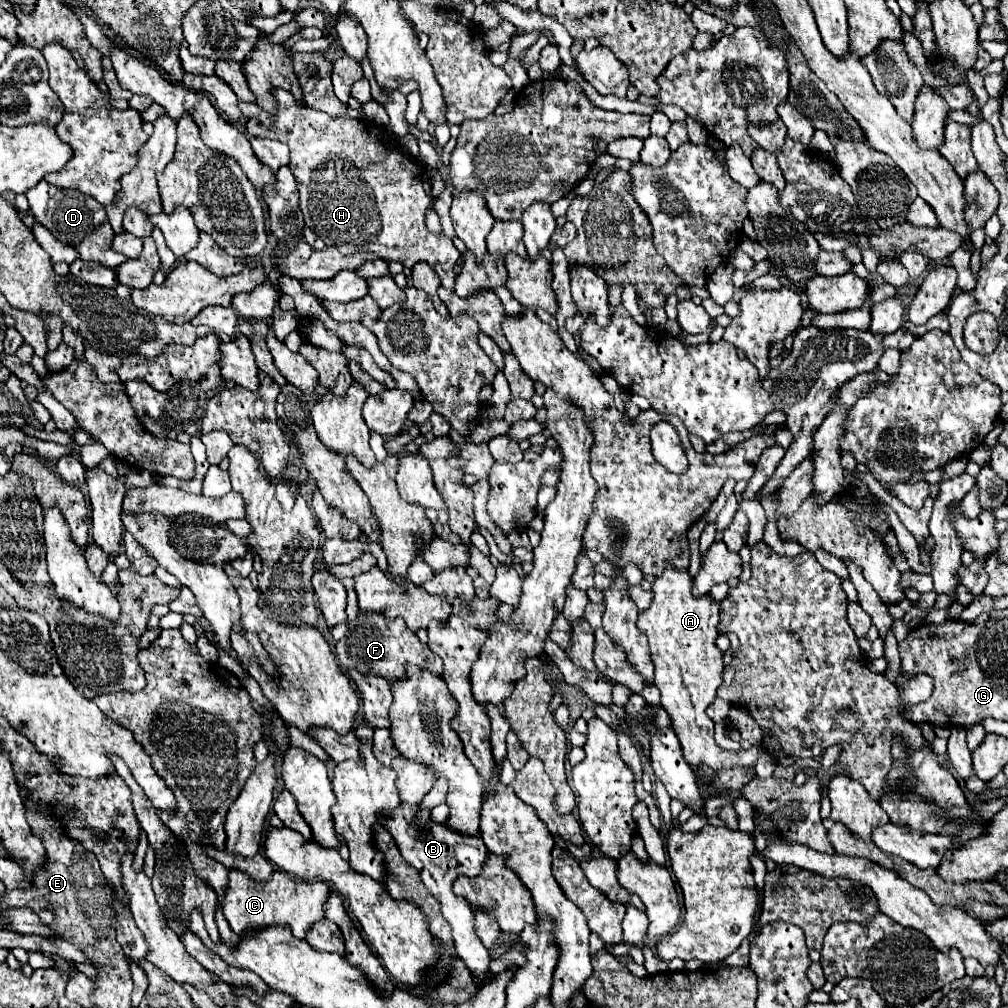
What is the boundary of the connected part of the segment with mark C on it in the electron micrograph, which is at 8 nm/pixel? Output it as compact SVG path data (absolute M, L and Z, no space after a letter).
M229 870L229 884L225 888L225 900L221 902L223 914L231 924L235 934L243 934L249 926L263 928L271 924L289 924L293 936L305 938L311 924L325 918L325 900L329 894L329 886L319 880L295 880L287 872L273 870L273 876L265 884L253 884L245 872Z

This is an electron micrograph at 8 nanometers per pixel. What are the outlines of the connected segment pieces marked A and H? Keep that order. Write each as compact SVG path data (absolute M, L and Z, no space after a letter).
M671 564L651 584L651 606L639 614L637 626L649 638L651 656L655 662L653 684L661 690L661 704L673 720L673 730L681 742L683 756L693 770L709 766L715 770L731 766L755 766L762 749L757 746L738 752L721 750L713 738L713 720L705 714L707 706L715 700L715 692L721 686L723 654L717 650L715 640L719 636L719 606L713 596L693 596L693 578L687 570L677 570Z
M275 88L273 96L277 100L277 116L267 116L263 122L259 118L249 118L247 134L273 138L285 142L291 148L289 168L297 182L299 208L303 212L305 226L311 228L327 246L335 246L341 254L347 256L357 252L373 252L385 262L395 260L407 268L411 268L413 262L423 260L437 272L443 287L453 290L453 266L457 264L461 254L453 246L451 238L447 238L445 234L431 234L427 230L425 216L427 210L433 206L433 198L423 188L422 174L426 170L401 148L397 136L365 118L357 120L347 114L333 118L325 112L313 110L303 100L297 100L291 92L285 92L281 88Z

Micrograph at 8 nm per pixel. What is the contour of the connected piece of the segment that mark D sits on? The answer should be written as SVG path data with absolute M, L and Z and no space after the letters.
M41 180L37 186L33 186L27 192L27 198L29 198L29 208L35 216L35 220L39 224L43 224L59 242L77 248L81 254L81 260L97 260L109 268L117 268L119 264L123 264L127 260L123 254L117 254L111 248L111 240L115 234L107 220L103 204L99 204L97 200L85 196L79 190L55 188L55 186L47 184L45 180Z

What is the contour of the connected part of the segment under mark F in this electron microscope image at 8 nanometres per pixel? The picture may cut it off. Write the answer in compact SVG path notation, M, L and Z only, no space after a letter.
M359 612L357 620L347 622L349 632L335 644L335 656L343 670L357 668L359 672L373 672L385 676L389 684L405 678L405 666L417 664L429 672L443 674L443 662L427 644L421 644L417 634L407 628L403 618L389 620L379 612Z

